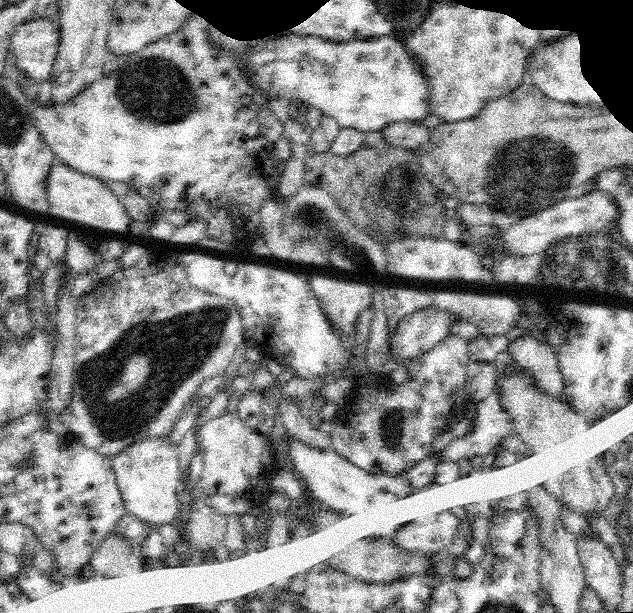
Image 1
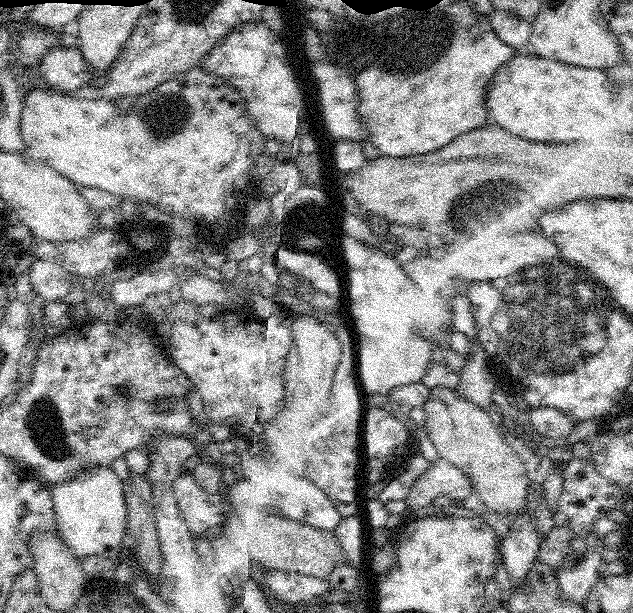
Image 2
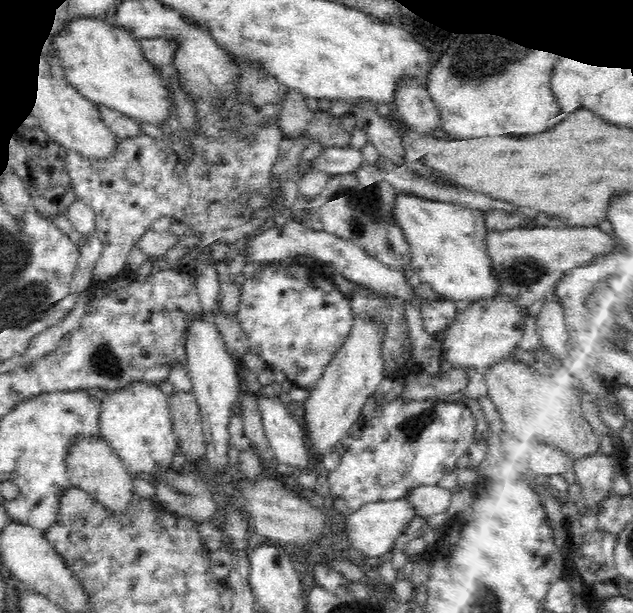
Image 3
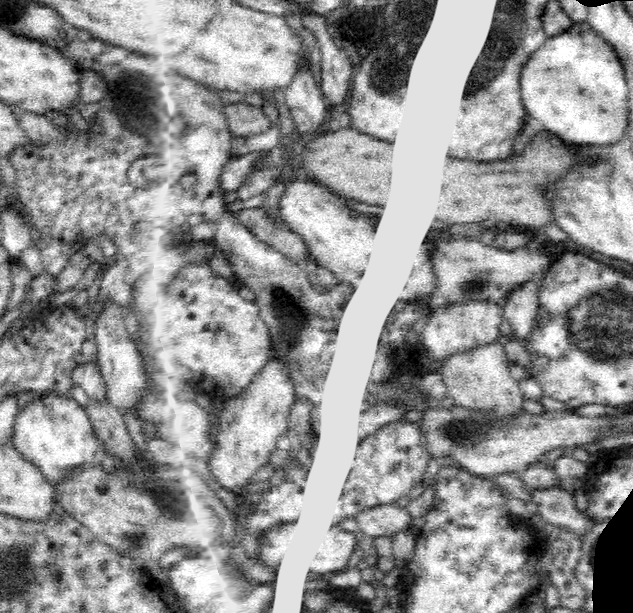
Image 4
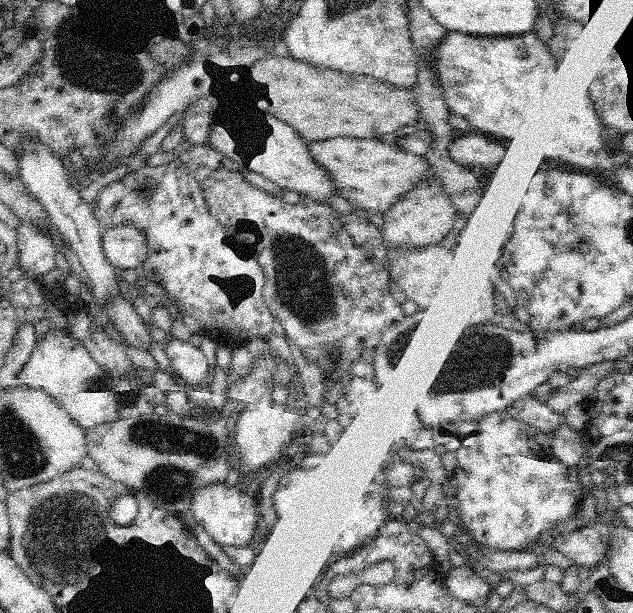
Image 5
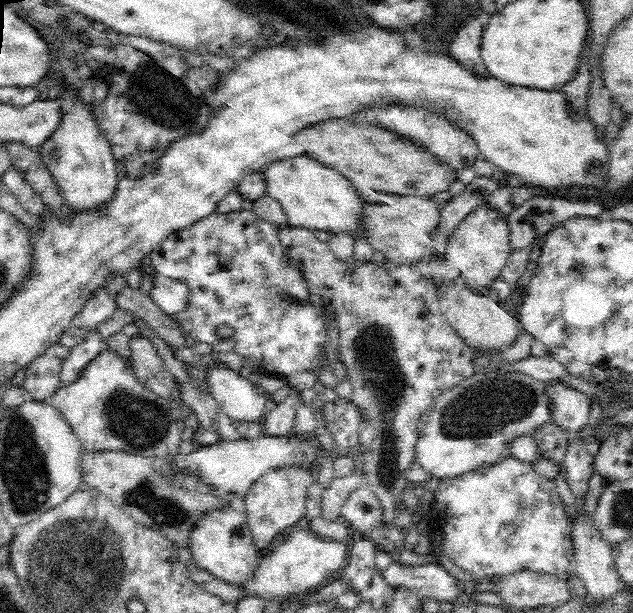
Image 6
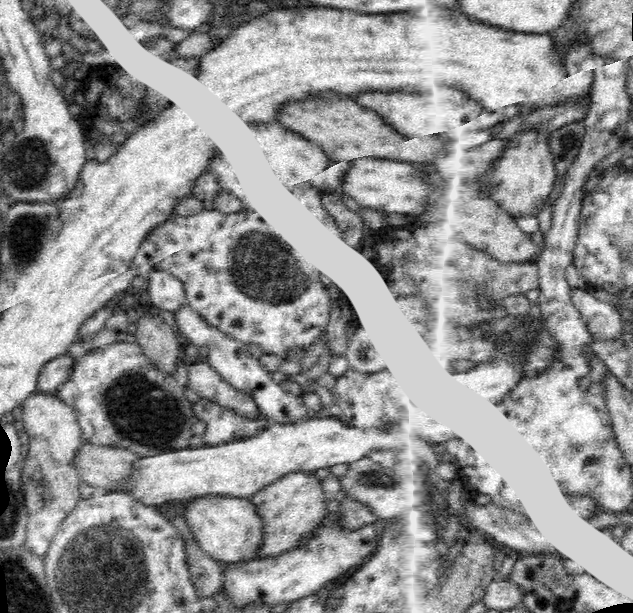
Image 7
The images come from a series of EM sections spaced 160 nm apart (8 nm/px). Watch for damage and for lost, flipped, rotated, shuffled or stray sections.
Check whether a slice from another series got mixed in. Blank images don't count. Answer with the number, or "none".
none

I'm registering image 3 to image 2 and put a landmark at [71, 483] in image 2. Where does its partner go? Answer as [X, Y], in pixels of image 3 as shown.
[132, 416]

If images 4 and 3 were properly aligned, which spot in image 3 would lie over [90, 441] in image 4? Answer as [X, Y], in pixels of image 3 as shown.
[164, 414]

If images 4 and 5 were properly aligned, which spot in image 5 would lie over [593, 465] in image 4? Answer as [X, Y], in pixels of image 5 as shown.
[591, 386]

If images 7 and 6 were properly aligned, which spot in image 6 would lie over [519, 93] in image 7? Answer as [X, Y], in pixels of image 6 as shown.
[509, 143]

